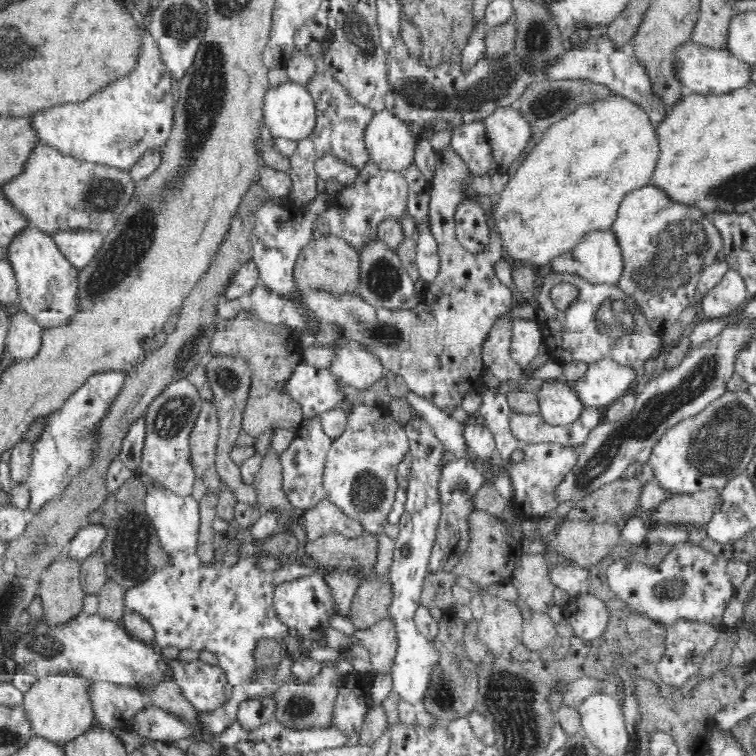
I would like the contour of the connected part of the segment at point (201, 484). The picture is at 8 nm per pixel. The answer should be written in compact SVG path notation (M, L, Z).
M203 403L188 437L190 460L195 472L191 495L198 500L210 487L219 488L221 479L215 471L213 461L218 421L214 405Z

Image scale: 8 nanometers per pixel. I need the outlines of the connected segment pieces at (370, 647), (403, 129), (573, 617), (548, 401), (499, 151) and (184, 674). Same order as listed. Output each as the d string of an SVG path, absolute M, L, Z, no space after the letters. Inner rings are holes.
M383 619L368 629L355 627L352 630L352 637L368 650L370 668L374 676L391 675L396 654L396 633L390 621Z
M386 110L374 114L365 140L371 162L382 171L406 174L413 166L417 139L402 118Z
M589 593L570 597L564 607L565 617L572 624L574 635L591 641L601 638L610 622L606 602Z
M561 380L551 381L538 392L540 412L551 425L569 425L578 420L586 406L577 392Z
M517 103L499 107L484 121L500 164L512 164L526 152L533 138L533 127Z
M173 658L171 664L176 672L176 683L198 710L212 714L230 701L235 686L230 684L219 666L204 664L199 660L180 662Z

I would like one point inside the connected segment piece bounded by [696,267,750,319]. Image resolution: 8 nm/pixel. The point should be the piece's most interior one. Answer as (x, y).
(730, 294)

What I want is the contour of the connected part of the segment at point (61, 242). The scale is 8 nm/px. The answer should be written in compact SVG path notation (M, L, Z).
M89 227L84 230L57 230L51 235L58 249L79 269L94 261L105 240L105 233Z

